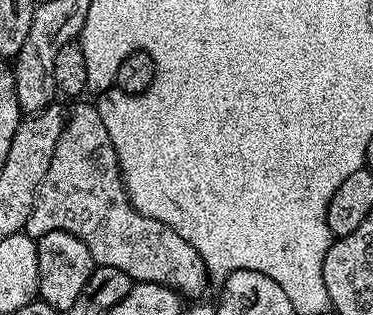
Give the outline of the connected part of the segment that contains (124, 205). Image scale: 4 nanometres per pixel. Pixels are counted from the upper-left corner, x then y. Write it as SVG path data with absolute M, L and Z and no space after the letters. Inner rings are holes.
M96 103L77 104L73 109L68 109L63 134L59 134L59 142L55 142L55 154L51 154L47 174L43 174L43 182L39 186L23 232L39 238L51 230L75 234L75 238L79 238L79 242L83 242L83 246L91 250L94 265L115 266L115 270L123 270L123 274L127 274L135 282L162 284L173 288L185 298L199 295L211 284L209 271L205 268L203 258L199 258L199 250L195 250L195 246L191 246L187 238L179 238L174 228L155 218L145 217L132 205L125 191L115 146L107 134L107 126L103 126L103 118L99 118Z

